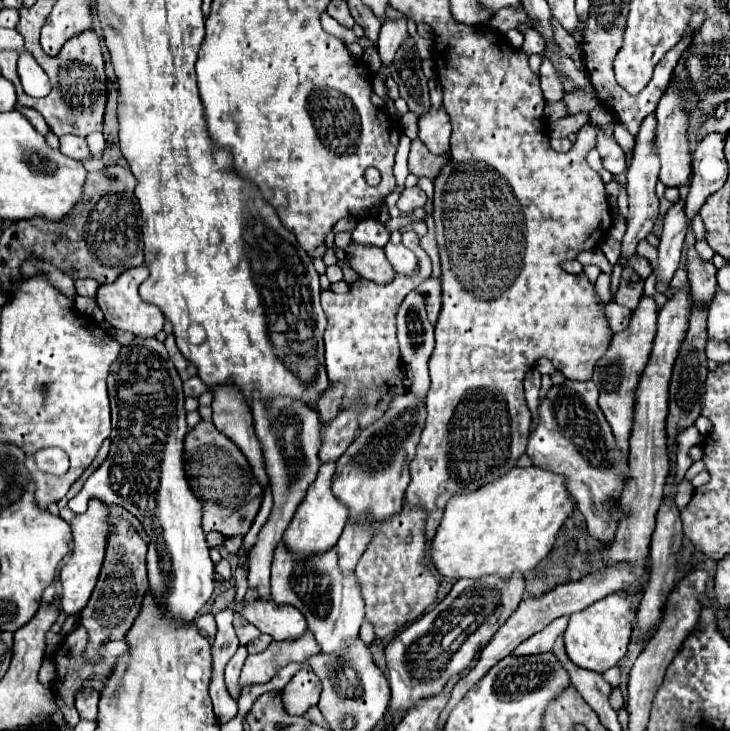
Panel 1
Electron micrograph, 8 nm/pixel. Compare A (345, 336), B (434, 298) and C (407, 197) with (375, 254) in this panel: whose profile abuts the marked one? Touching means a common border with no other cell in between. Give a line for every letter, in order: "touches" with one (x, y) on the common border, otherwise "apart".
A: touches (378, 283)
B: apart
C: apart

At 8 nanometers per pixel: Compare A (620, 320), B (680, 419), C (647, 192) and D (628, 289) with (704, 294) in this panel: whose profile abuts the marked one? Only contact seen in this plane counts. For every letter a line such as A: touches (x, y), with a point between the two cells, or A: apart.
A: apart
B: touches (699, 307)
C: apart
D: apart

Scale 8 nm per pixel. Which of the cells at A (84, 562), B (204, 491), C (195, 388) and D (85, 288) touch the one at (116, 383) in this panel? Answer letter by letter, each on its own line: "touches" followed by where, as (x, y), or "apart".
A: touches (87, 505)
B: touches (189, 483)
C: touches (182, 390)
D: apart

